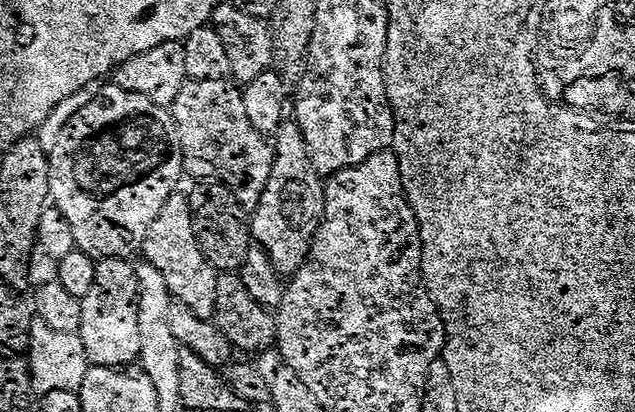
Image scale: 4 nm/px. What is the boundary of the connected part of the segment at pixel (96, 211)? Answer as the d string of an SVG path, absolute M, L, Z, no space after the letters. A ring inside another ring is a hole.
M114 83L104 84L103 87L104 89L92 101L87 101L84 105L82 102L76 108L73 119L69 119L69 123L63 128L61 135L57 135L57 139L52 143L47 159L49 163L49 187L51 188L50 200L53 202L54 208L59 209L61 215L65 215L75 240L75 248L96 259L102 259L102 257L127 257L130 253L138 254L142 250L143 240L149 231L149 227L153 227L153 219L157 219L157 215L161 215L161 207L165 207L168 199L177 192L178 185L175 184L178 183L179 177L184 176L183 156L179 154L179 147L176 138L173 136L170 112L166 108L150 102L143 95L131 94Z

